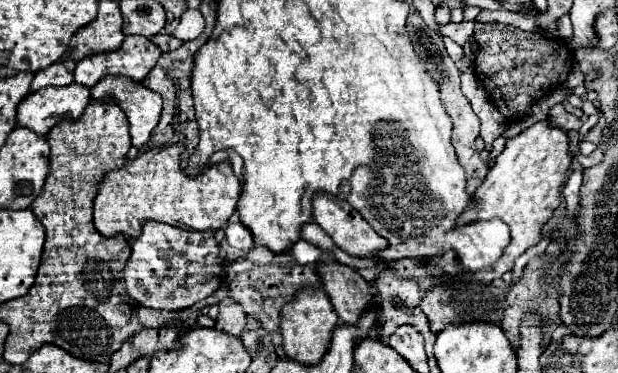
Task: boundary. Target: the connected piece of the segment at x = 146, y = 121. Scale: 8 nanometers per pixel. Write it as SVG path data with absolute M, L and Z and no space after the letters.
M107 75L107 79L101 79L91 87L91 97L115 101L125 111L133 147L141 149L149 141L149 133L155 129L161 115L161 99L155 91L133 79Z

